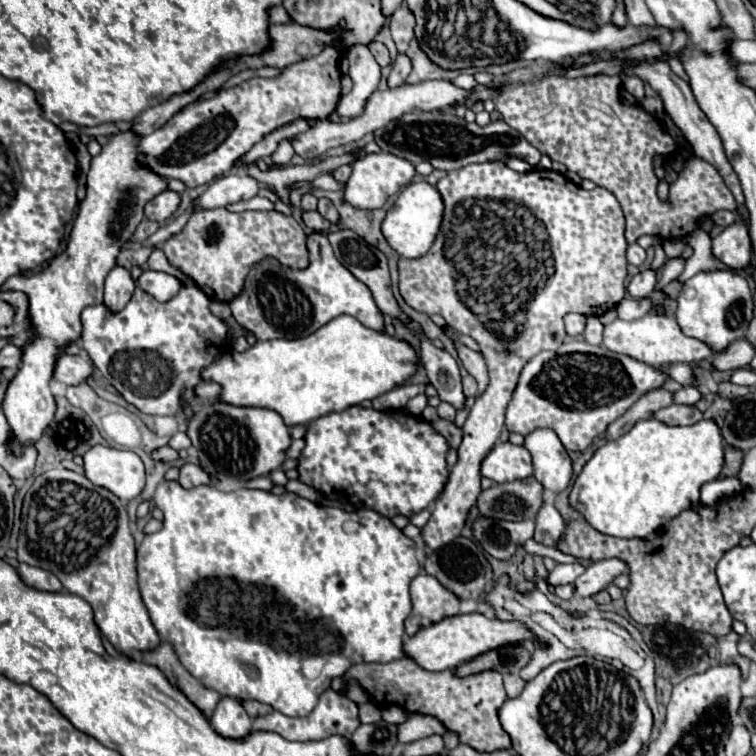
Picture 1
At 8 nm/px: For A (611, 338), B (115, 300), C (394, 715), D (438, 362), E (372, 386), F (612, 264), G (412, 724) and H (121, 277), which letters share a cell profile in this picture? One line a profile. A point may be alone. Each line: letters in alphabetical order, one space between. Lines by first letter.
A
B H
C
D
E
F
G

